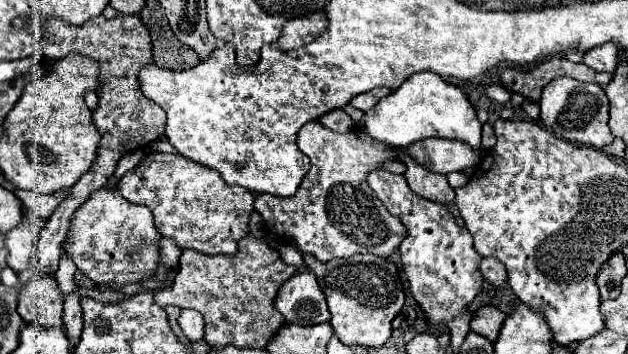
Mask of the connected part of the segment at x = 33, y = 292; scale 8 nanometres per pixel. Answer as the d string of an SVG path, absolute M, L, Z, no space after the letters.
M55 272L31 280L19 294L19 314L25 322L41 326L61 326L63 294L55 282Z

